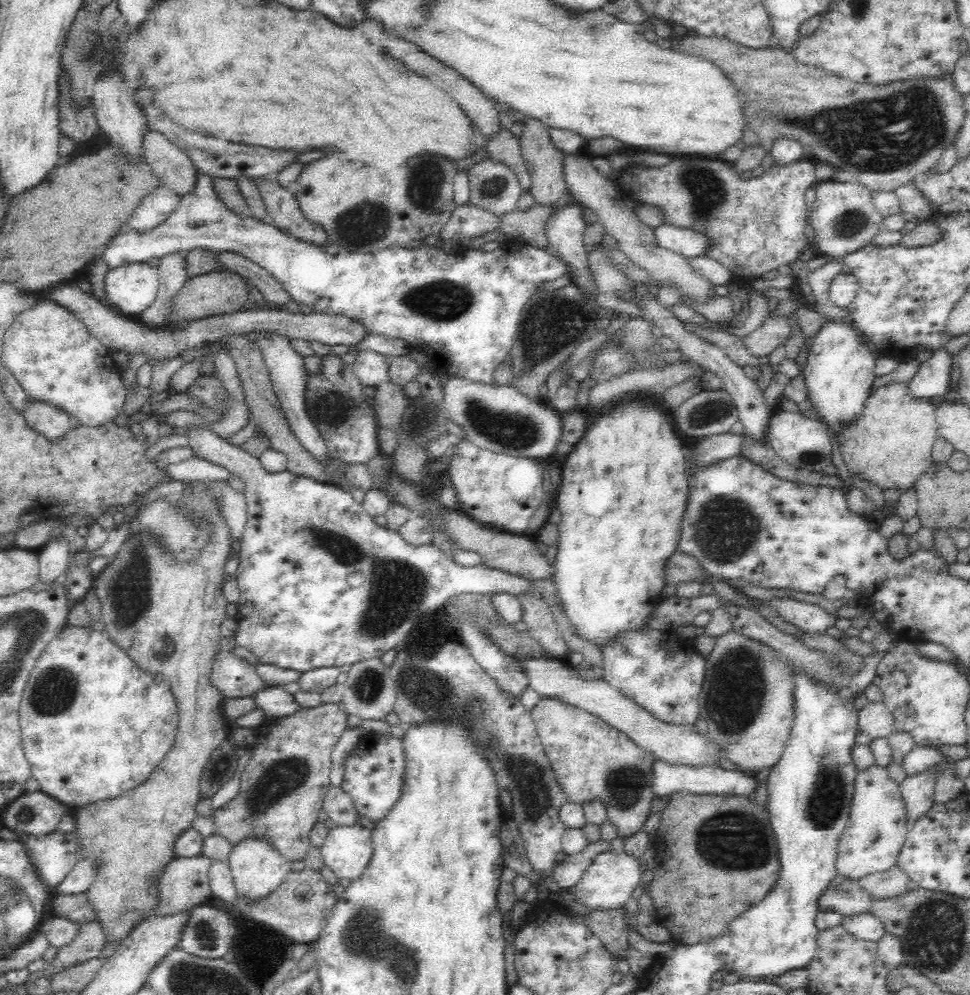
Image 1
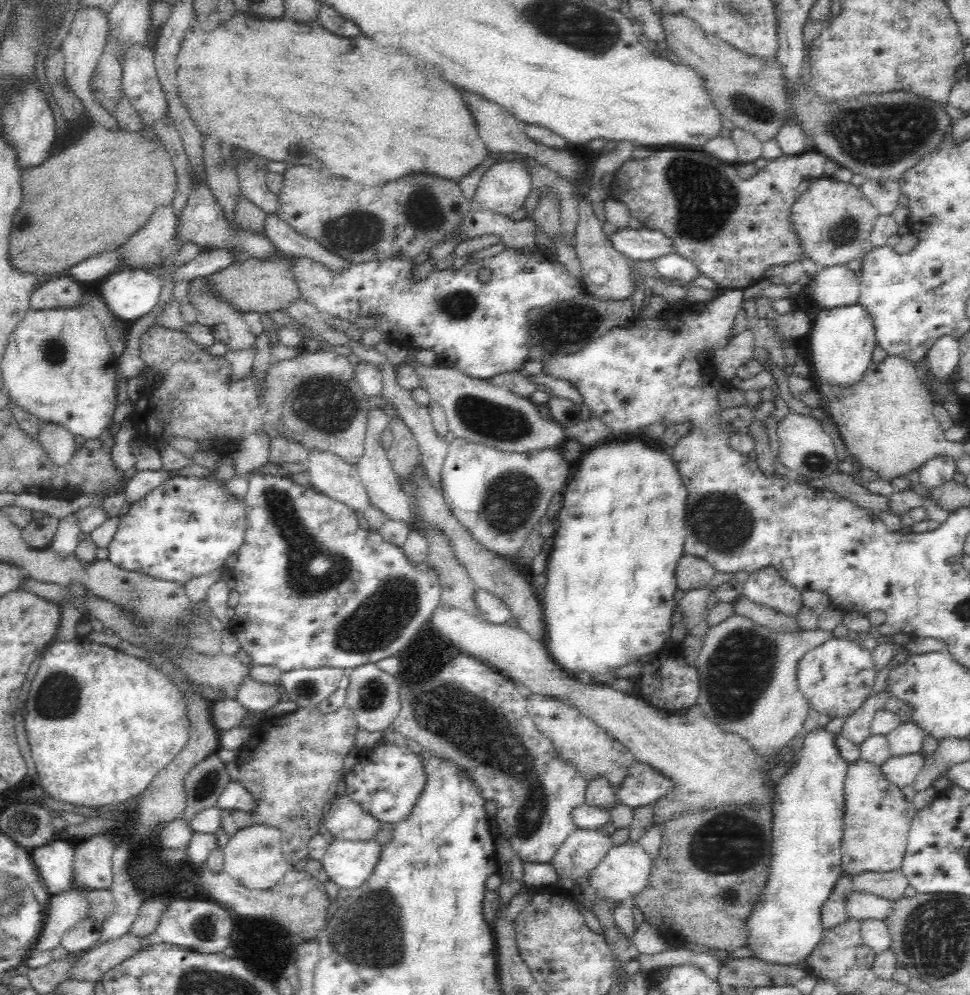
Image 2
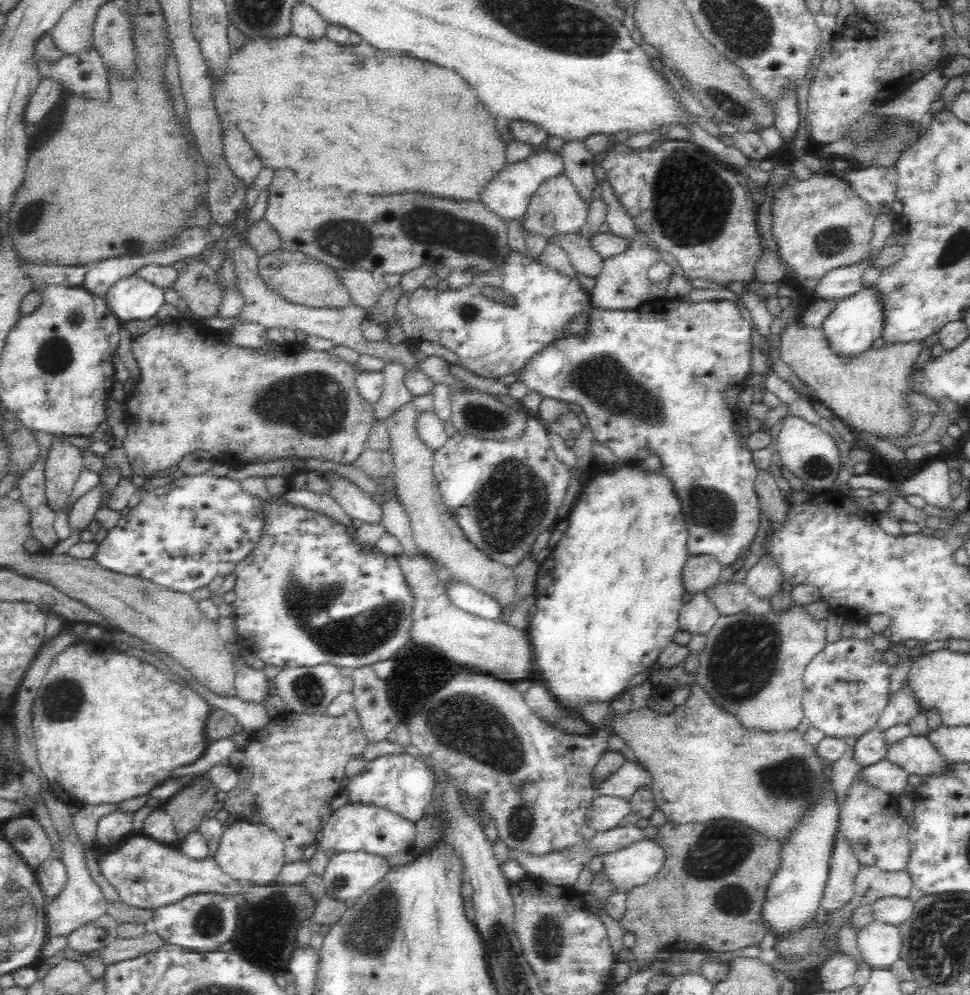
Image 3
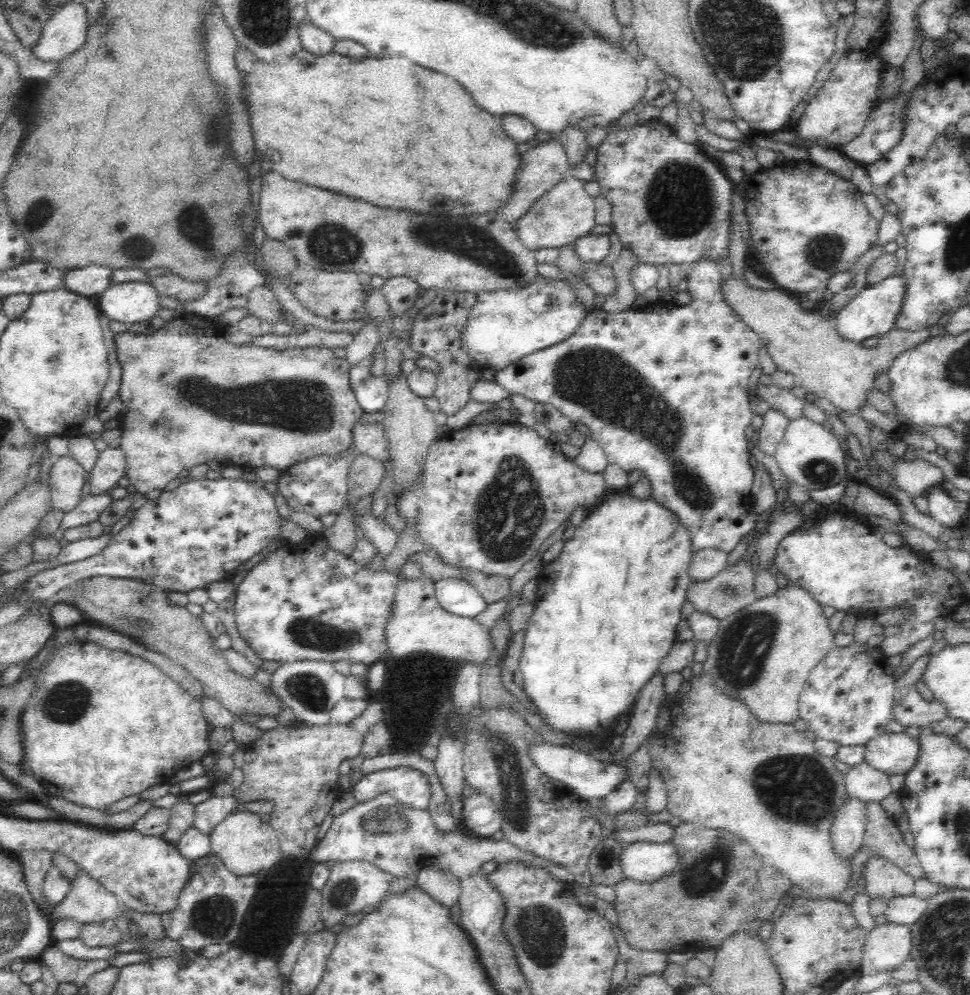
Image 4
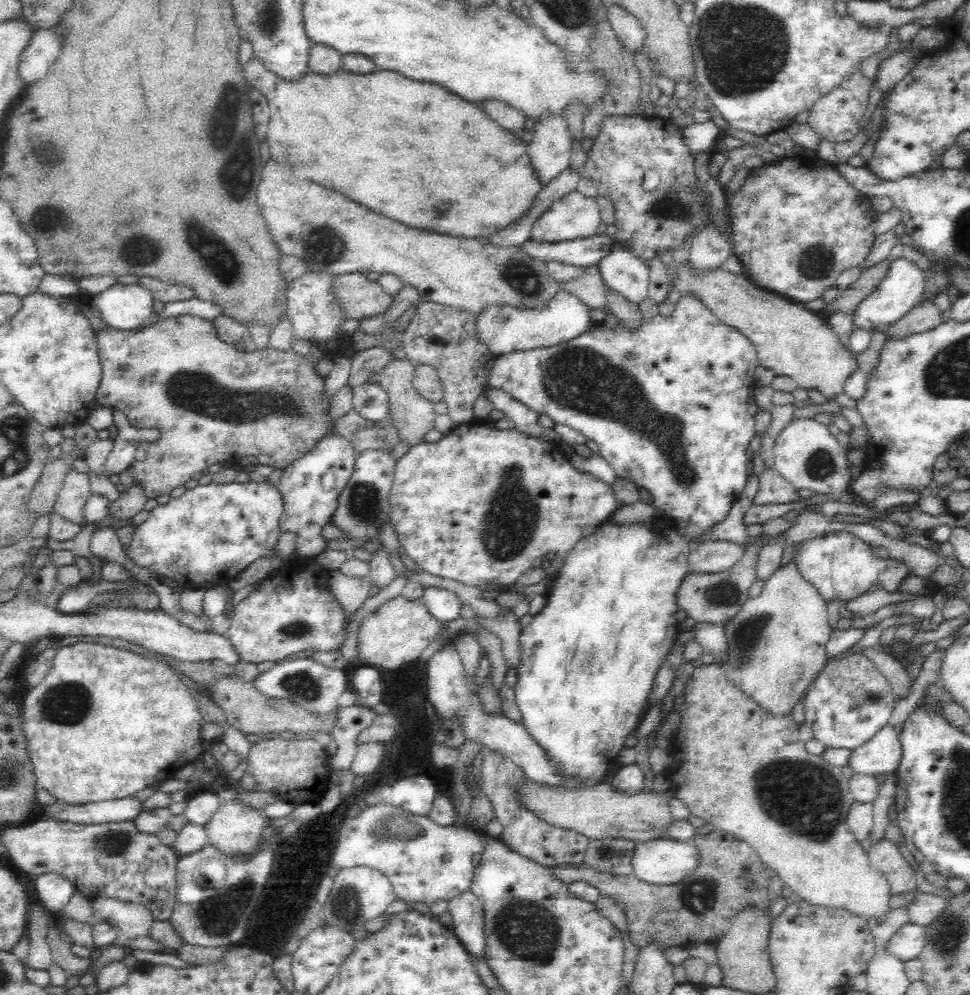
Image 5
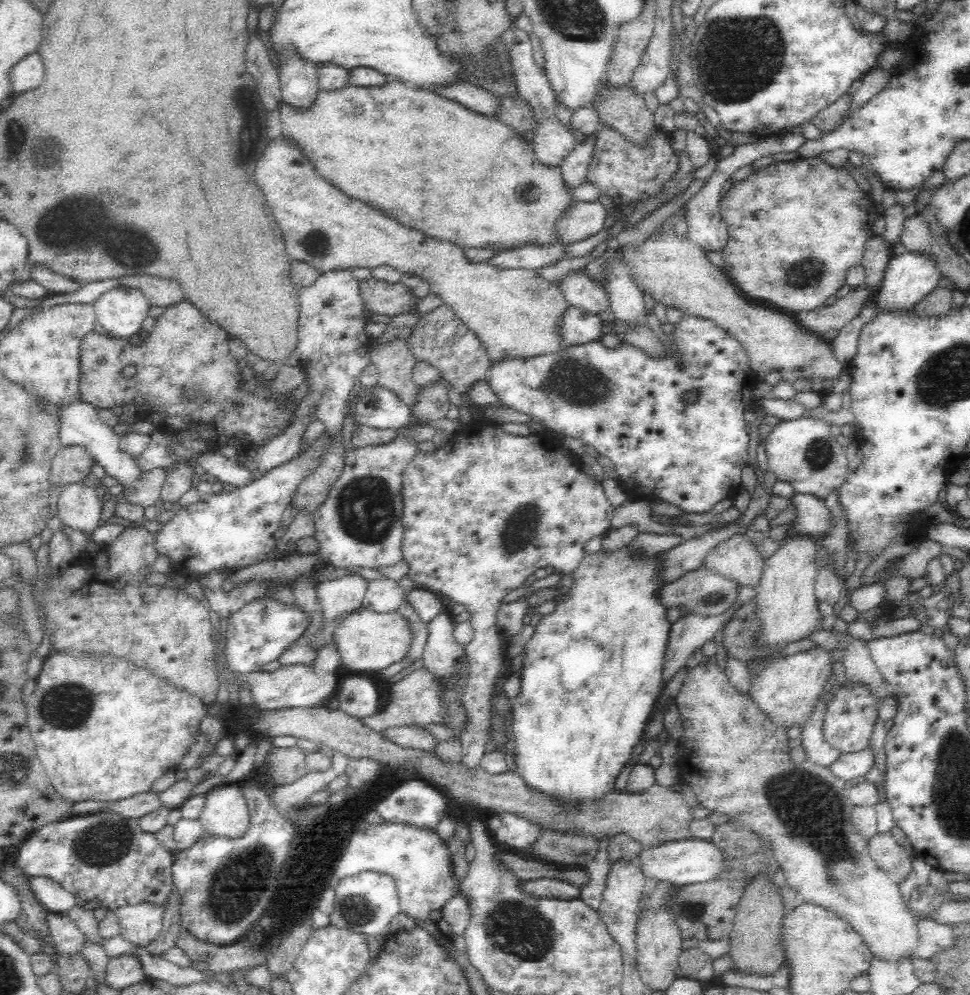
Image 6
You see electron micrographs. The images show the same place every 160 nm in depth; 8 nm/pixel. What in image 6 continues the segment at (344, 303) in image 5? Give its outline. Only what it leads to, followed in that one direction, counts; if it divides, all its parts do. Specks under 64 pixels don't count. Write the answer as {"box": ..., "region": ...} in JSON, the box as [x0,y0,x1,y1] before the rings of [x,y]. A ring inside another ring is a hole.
{"box":[359,278,420,317],"region":[[[367,278],[359,281],[366,312],[386,314],[393,317],[397,314],[411,312],[416,309],[420,298],[416,298],[411,290],[400,282],[394,284],[386,281]]]}

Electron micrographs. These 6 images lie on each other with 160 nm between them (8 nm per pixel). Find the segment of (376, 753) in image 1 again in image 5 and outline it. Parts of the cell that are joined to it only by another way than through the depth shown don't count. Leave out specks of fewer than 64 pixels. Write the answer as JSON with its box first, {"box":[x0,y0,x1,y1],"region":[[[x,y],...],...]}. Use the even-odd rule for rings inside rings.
{"box":[364,776,437,816],"region":[[[406,776],[388,784],[374,784],[364,798],[368,805],[387,804],[418,816],[429,816],[437,793],[427,776]]]}

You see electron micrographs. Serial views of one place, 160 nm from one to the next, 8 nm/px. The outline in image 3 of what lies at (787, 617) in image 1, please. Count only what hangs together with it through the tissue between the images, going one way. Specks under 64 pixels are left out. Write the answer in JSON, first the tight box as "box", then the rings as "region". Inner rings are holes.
{"box":[745,551,784,599],"region":[[[765,551],[754,566],[747,570],[745,583],[748,588],[762,599],[770,599],[780,592],[780,584],[784,580],[778,563]]]}

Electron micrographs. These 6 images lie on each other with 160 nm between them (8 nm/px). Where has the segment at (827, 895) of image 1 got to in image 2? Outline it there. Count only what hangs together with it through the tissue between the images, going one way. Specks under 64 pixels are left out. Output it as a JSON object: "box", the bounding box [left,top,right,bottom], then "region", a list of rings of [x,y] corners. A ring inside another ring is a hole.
{"box":[846,890,893,921],"region":[[[854,890],[847,898],[846,910],[849,918],[885,921],[892,914],[893,901]]]}

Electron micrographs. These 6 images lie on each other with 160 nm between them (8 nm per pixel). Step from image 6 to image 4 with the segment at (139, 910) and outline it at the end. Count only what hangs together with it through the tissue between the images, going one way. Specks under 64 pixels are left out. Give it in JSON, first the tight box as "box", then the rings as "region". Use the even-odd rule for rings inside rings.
{"box":[51,870,129,925],"region":[[[78,870],[78,876],[71,884],[64,900],[52,906],[51,918],[71,918],[84,925],[103,920],[116,921],[118,917],[129,919],[125,908],[116,895],[106,890],[98,881]]]}

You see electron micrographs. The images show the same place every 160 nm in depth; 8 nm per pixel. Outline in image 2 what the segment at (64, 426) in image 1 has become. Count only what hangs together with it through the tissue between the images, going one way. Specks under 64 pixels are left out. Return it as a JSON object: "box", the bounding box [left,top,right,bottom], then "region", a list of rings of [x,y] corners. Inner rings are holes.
{"box":[37,422,77,466],"region":[[[41,422],[37,439],[53,464],[68,466],[77,451],[74,438],[70,431],[60,425]]]}

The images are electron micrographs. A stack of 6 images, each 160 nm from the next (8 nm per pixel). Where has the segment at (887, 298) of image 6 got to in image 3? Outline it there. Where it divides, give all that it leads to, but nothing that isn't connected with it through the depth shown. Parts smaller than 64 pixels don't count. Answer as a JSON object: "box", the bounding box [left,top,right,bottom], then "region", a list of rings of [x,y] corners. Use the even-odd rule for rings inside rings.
{"box":[821,287,884,356],"region":[[[866,287],[854,292],[852,296],[839,300],[831,310],[830,316],[826,317],[821,329],[827,336],[830,348],[840,356],[856,356],[860,352],[866,352],[874,345],[877,338],[883,336],[884,307],[879,290]]]}

